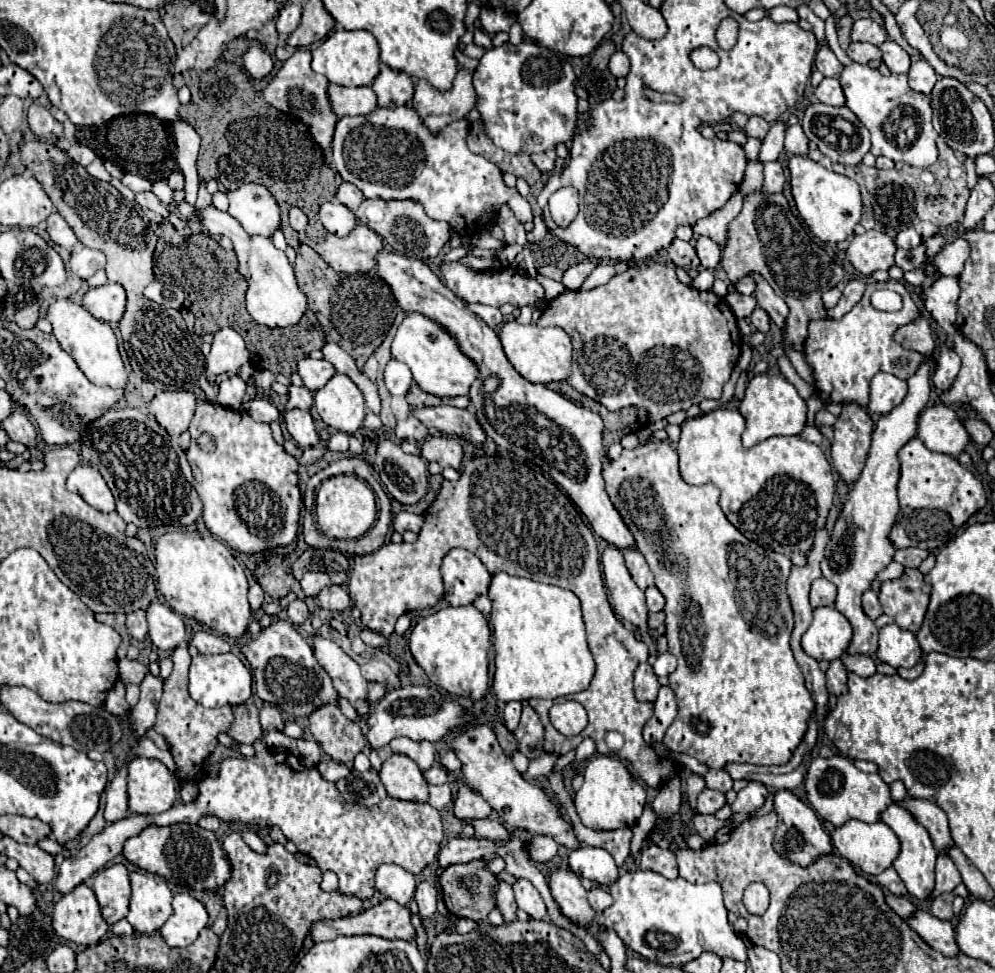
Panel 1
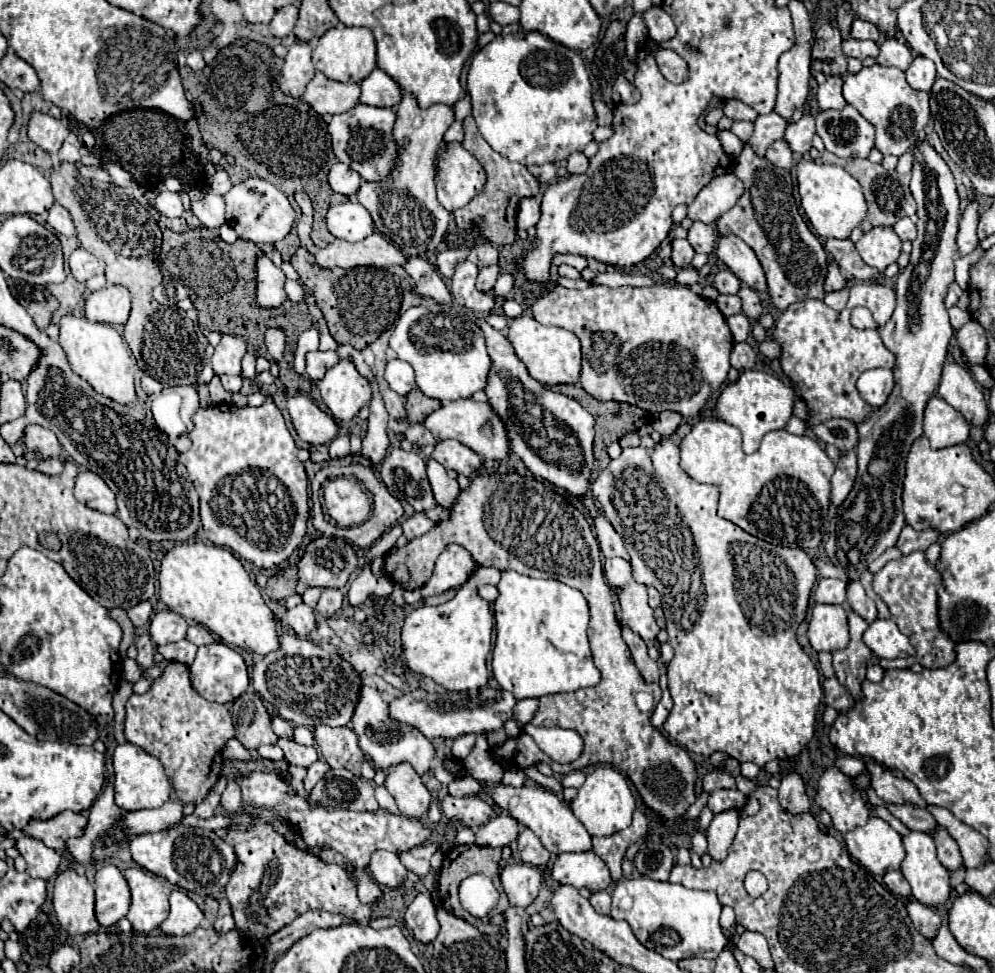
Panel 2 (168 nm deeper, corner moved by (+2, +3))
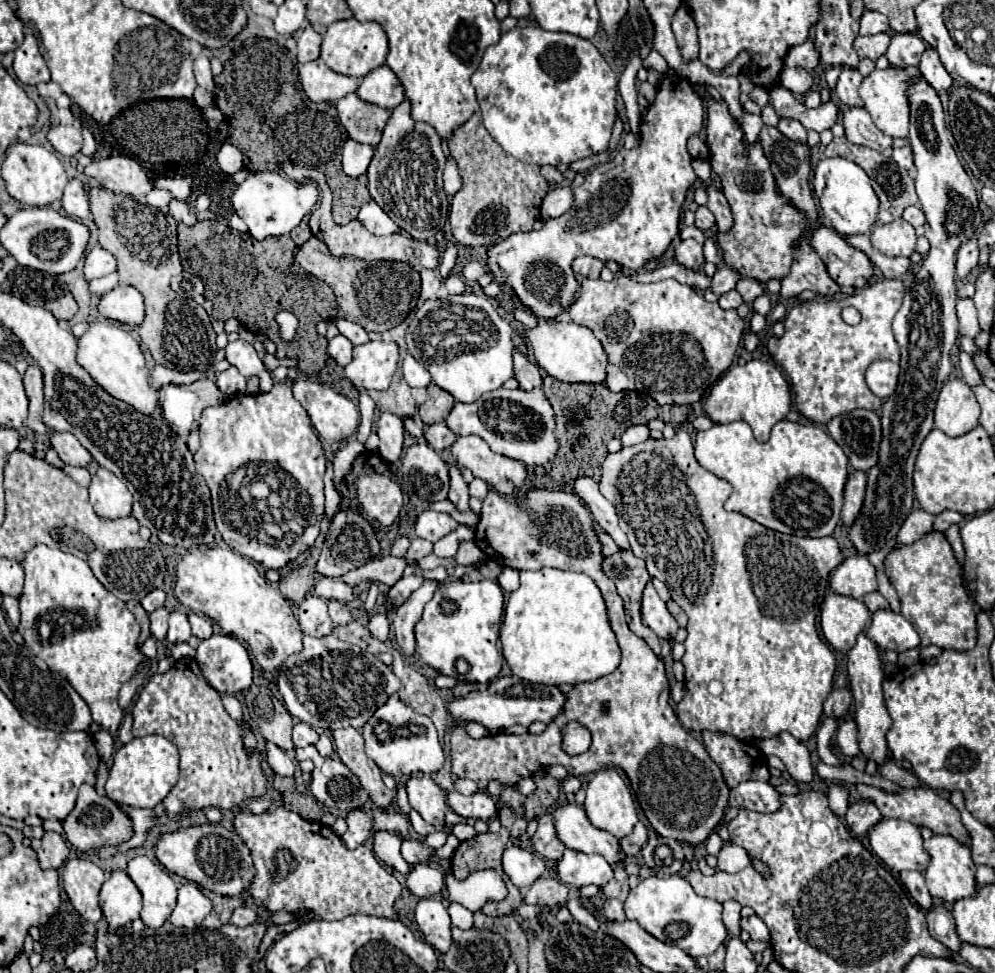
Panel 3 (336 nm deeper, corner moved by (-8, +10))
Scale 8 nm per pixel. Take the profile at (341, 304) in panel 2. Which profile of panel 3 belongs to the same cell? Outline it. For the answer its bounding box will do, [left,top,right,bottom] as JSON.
[295,237,421,333]

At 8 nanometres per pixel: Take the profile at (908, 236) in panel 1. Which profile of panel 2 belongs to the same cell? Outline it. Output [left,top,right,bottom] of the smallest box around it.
[893,218,917,242]

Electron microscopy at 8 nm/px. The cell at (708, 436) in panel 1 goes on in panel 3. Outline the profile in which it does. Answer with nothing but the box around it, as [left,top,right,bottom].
[695,419,849,537]

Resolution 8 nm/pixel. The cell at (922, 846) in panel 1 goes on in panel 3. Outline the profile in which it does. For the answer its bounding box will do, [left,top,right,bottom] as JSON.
[925,835,977,903]

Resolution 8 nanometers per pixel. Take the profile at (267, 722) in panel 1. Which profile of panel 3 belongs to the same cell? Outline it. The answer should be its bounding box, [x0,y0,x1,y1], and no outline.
[293,721,319,747]

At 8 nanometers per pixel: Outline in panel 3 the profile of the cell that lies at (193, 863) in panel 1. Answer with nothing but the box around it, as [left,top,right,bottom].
[155,823,255,897]

